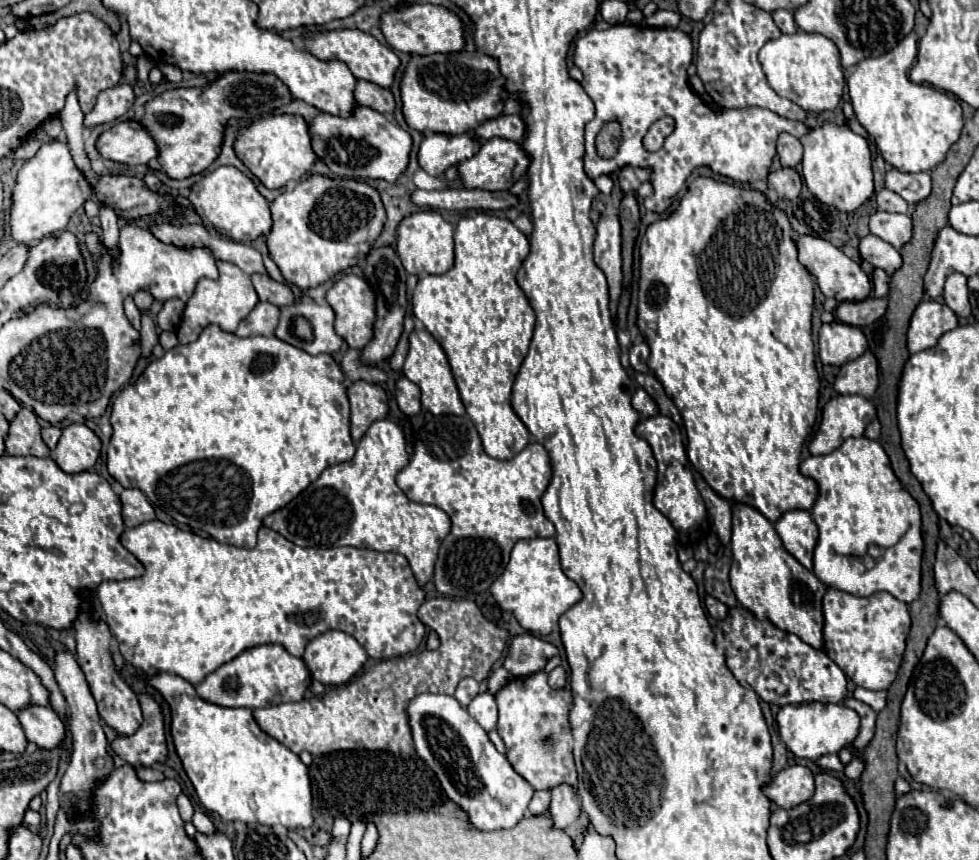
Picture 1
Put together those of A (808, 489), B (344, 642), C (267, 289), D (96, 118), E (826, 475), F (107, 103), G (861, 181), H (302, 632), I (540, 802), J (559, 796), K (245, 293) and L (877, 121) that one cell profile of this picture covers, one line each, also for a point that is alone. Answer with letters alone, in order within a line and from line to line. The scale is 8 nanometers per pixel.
A
B
C
D F
E
G
H
I
J
K
L

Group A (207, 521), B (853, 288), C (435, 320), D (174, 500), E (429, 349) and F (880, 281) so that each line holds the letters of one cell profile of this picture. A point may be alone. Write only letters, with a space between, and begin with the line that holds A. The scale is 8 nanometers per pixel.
A D
B
C
E
F

